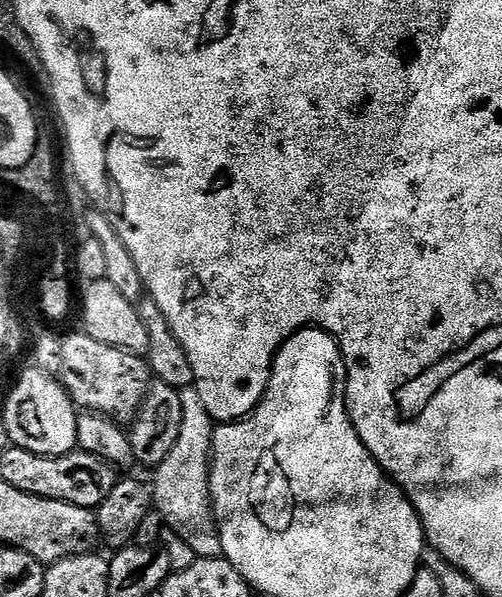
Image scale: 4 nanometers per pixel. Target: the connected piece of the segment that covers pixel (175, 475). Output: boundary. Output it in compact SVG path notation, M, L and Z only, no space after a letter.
M193 388L181 391L180 408L184 411L184 420L180 420L180 436L176 436L176 444L172 452L168 452L164 464L153 471L152 502L165 529L176 532L176 536L180 536L180 540L184 540L184 544L188 544L188 548L192 548L192 552L196 552L199 558L220 558L222 541L218 535L218 524L214 521L214 503L210 500L210 449L216 423L208 408L204 408L204 400L200 400L198 391Z

